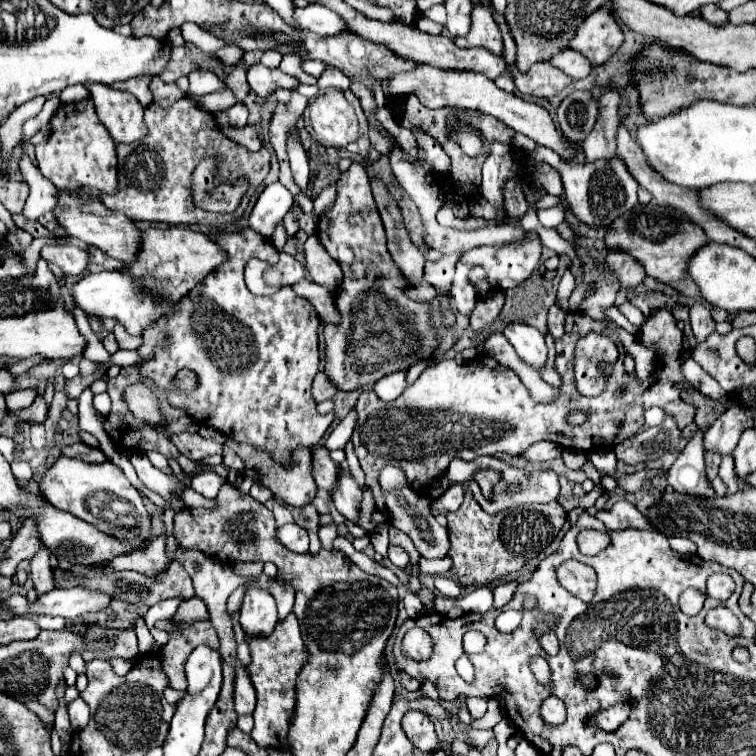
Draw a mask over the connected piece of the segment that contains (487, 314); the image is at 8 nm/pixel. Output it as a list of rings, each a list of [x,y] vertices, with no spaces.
[[[498,290],[498,292],[494,292],[494,296],[482,296],[476,302],[476,308],[470,316],[470,326],[474,328],[476,334],[480,334],[480,330],[494,324],[494,320],[498,318],[498,314],[504,306],[504,296],[506,296],[504,290]]]

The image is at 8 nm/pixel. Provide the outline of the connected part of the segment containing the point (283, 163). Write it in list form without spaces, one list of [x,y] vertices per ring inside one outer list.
[[[292,94],[288,104],[278,102],[270,126],[268,126],[268,134],[270,134],[270,144],[274,146],[278,160],[280,160],[280,184],[286,186],[292,194],[298,194],[300,188],[296,186],[296,182],[292,180],[292,172],[288,166],[288,156],[286,156],[286,134],[288,130],[296,124],[296,120],[302,116],[304,108],[308,104],[308,98],[304,98],[302,94]]]

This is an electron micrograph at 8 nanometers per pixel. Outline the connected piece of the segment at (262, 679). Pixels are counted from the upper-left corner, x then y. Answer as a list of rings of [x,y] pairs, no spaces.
[[[290,612],[284,620],[276,624],[272,634],[250,638],[250,654],[252,654],[252,660],[246,666],[246,670],[252,678],[252,684],[258,696],[258,704],[254,710],[254,730],[250,732],[250,736],[258,746],[288,750],[286,734],[288,734],[288,724],[290,724],[292,706],[294,706],[294,684],[306,656],[296,616]]]

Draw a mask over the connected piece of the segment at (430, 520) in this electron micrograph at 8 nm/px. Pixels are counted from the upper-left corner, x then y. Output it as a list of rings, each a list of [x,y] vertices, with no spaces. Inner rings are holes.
[[[390,464],[384,466],[380,470],[380,488],[382,488],[382,494],[386,498],[390,524],[410,536],[410,540],[414,542],[420,556],[424,556],[424,558],[442,558],[442,556],[446,556],[448,554],[448,530],[442,528],[434,520],[432,510],[430,510],[430,500],[424,500],[420,494],[412,492],[412,488],[408,486],[404,470],[396,468],[396,466],[390,466]]]

